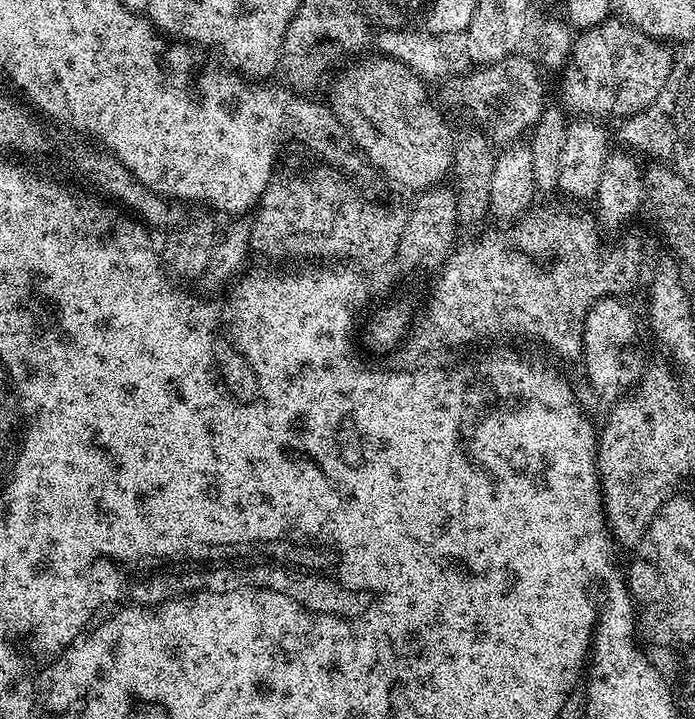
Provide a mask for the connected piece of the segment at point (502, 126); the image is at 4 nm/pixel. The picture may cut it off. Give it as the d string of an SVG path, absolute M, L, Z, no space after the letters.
M513 54L502 58L502 62L485 64L479 70L472 70L469 76L453 75L447 81L448 92L456 104L468 111L471 122L490 141L508 146L519 136L527 137L540 122L546 107L544 101L544 80L540 77L542 68L535 59Z

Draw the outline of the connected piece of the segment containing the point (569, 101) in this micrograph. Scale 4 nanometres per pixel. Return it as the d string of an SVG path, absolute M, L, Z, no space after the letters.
M609 18L603 20L598 26L593 28L585 28L573 39L572 52L568 56L568 63L562 69L564 77L560 80L560 100L569 113L575 114L580 118L601 118L600 116L620 116L619 118L627 118L629 116L637 116L642 110L646 110L654 102L654 98L658 98L658 94L662 94L662 86L666 86L666 78L670 78L670 70L674 63L674 52L671 52L669 45L663 40L656 40L653 36L647 36L642 30L638 30L633 24L629 24L627 20L619 18Z

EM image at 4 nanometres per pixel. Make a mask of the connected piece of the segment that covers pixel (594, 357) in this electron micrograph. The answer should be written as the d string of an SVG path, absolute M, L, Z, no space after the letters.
M604 297L596 300L594 306L587 312L583 324L583 354L581 363L584 364L586 378L597 396L608 404L618 401L639 384L643 375L644 362L638 346L638 324L633 312L617 297Z

